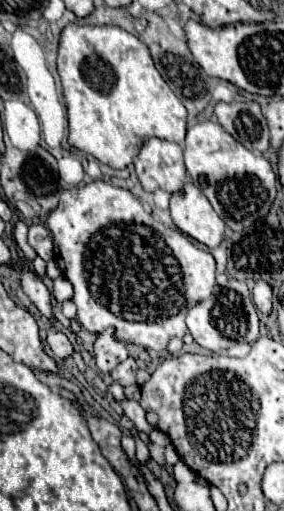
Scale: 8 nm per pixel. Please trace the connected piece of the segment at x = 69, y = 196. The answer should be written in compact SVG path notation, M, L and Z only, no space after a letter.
M93 180L85 186L61 192L57 208L47 218L47 228L53 236L55 262L73 284L77 318L81 326L93 334L113 328L117 340L161 352L173 336L183 338L187 334L185 314L197 302L209 298L215 288L215 258L209 250L193 246L183 232L165 228L161 222L153 220L139 198L129 190L111 186L103 180Z

